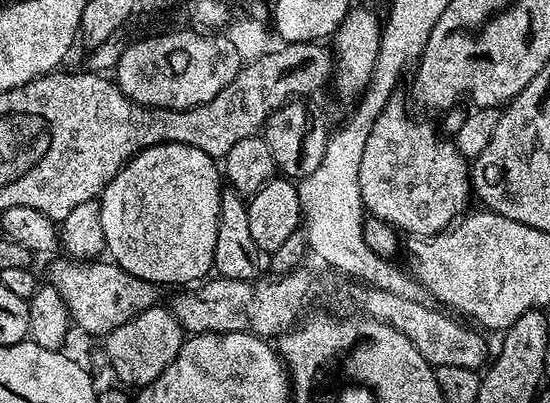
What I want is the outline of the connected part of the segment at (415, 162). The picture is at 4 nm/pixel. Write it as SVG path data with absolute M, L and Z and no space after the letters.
M389 100L387 107L379 115L379 119L375 119L375 127L371 127L371 135L367 135L367 143L363 147L363 160L359 162L359 191L361 192L361 201L365 204L365 212L368 216L383 219L402 234L410 233L408 235L410 238L434 237L437 233L444 233L446 229L450 228L470 208L468 205L469 197L471 201L471 165L467 158L457 150L456 144L452 140L437 141L436 131L425 121L412 121L409 118L408 111L405 110L404 103L397 100Z

